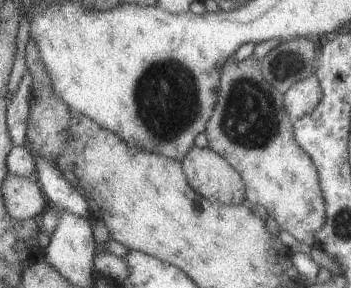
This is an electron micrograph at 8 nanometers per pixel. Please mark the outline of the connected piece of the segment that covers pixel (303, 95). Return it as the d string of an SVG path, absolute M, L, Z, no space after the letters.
M313 74L310 77L305 77L293 83L282 94L282 103L285 112L292 122L313 111L320 100L321 89Z

